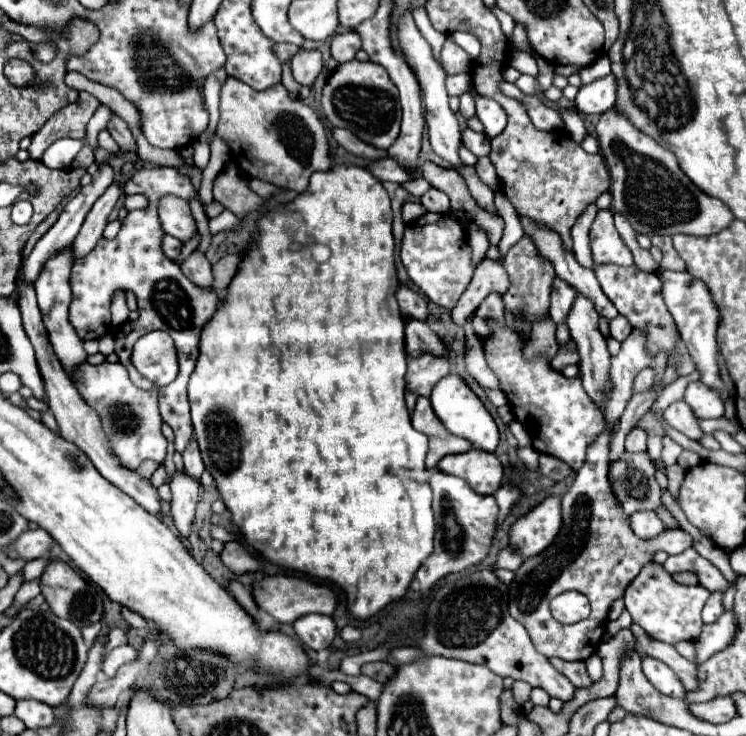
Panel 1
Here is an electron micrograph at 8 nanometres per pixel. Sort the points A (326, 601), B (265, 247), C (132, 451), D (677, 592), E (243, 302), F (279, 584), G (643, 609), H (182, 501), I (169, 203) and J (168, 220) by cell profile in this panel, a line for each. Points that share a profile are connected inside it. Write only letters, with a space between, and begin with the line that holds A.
A F
B E
C
D G
H
I J

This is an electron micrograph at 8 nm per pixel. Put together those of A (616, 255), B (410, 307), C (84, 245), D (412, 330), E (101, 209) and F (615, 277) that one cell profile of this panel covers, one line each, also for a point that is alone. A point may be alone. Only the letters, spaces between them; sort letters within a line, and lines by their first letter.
A
B
C E
D
F

